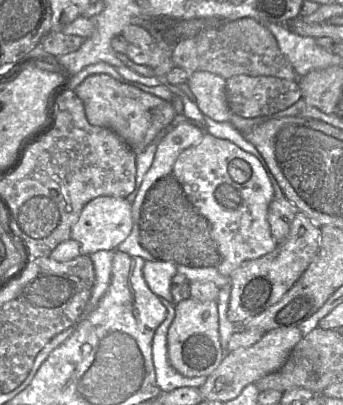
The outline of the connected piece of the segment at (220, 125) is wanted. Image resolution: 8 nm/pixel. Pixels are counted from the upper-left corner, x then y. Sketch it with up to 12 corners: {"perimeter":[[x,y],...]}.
{"perimeter":[[205,117],[206,133],[230,141],[255,156],[272,183],[275,197],[285,197],[262,155],[230,121]]}

